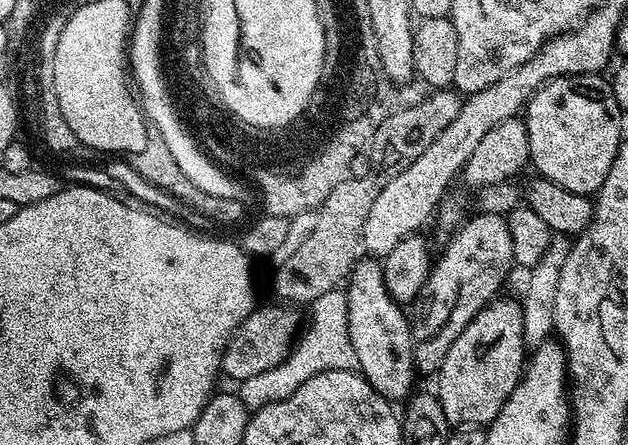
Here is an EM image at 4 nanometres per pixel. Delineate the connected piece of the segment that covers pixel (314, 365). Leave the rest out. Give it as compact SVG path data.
M337 290L330 294L322 294L310 305L312 317L307 317L306 327L301 331L292 353L274 370L262 370L262 374L254 374L254 378L239 381L238 394L247 406L249 413L258 411L262 406L270 406L270 402L282 402L282 398L290 398L302 382L310 382L314 374L322 374L326 370L358 369L358 354L354 354L354 346L350 346L350 326L348 325L348 294Z

